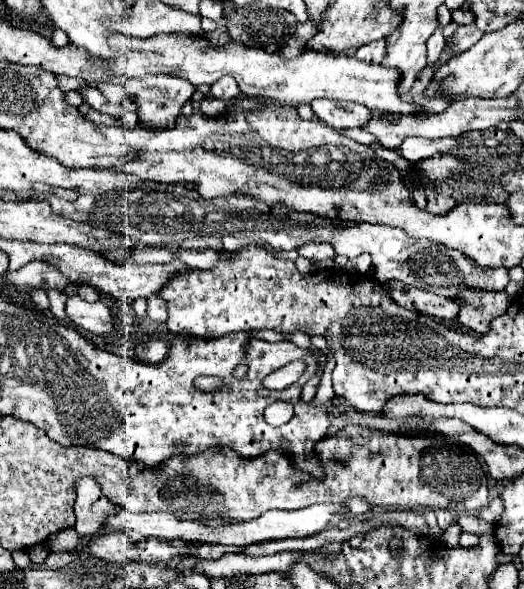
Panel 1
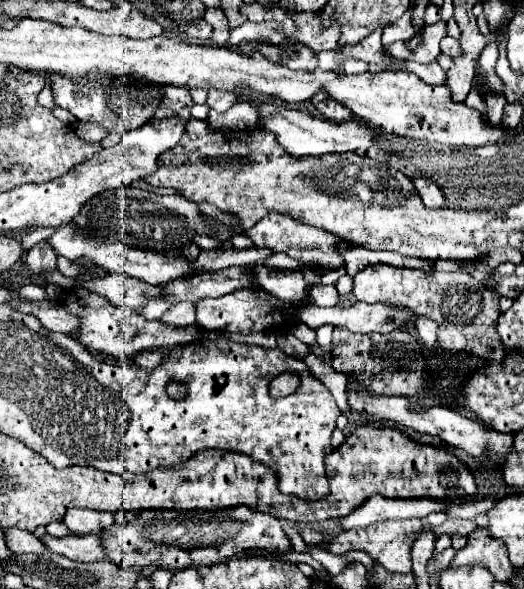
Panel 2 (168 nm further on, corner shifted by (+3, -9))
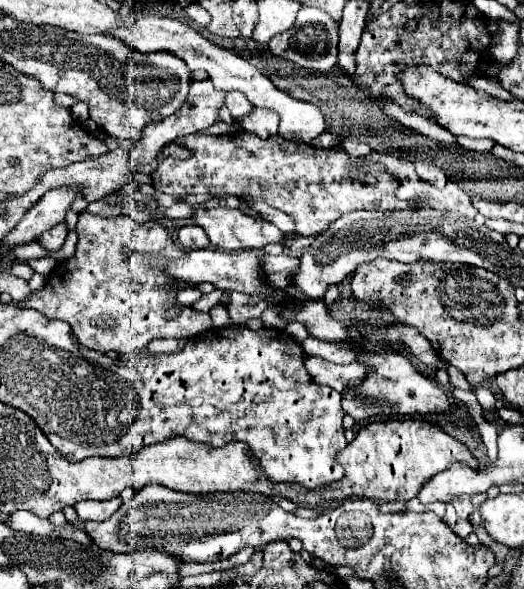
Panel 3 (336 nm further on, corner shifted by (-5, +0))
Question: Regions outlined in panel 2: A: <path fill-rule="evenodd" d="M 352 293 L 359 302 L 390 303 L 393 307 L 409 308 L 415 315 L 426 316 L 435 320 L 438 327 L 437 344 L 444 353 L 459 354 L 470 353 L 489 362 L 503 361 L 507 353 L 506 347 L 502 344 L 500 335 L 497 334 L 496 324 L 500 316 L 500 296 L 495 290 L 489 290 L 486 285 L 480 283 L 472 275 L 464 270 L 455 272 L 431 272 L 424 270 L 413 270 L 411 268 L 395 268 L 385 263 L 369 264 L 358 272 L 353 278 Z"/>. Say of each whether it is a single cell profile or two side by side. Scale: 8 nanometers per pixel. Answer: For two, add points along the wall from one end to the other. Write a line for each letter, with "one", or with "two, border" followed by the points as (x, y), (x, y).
A: one

